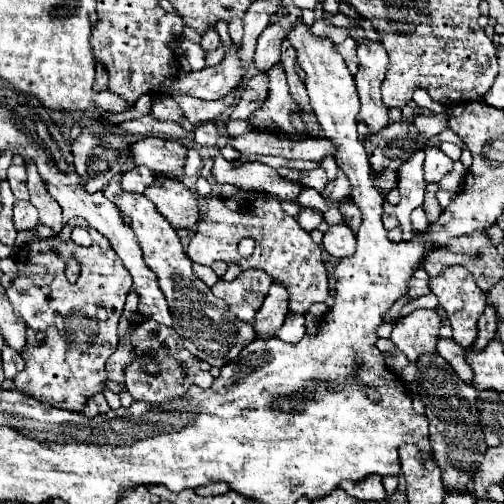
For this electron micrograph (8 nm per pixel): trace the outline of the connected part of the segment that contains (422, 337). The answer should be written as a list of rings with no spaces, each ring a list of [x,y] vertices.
[[[414,310],[396,322],[390,340],[416,364],[422,354],[436,354],[442,322],[438,310]]]

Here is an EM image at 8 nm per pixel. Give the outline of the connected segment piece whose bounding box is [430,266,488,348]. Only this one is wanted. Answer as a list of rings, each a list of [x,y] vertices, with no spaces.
[[[450,266],[440,276],[430,278],[430,290],[438,296],[440,308],[444,308],[448,314],[448,320],[454,330],[452,338],[458,342],[458,346],[470,348],[474,344],[474,338],[478,336],[478,318],[484,314],[488,306],[486,292],[478,290],[478,284],[474,282],[472,274],[462,266]]]

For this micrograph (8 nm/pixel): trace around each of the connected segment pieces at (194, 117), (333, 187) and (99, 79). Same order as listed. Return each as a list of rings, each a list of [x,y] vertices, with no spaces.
[[[230,92],[226,98],[220,98],[216,102],[206,102],[206,100],[198,100],[198,98],[190,98],[188,94],[174,94],[172,98],[176,100],[176,104],[182,108],[184,118],[188,122],[194,122],[194,126],[208,122],[208,120],[216,120],[220,114],[226,112],[228,106],[232,106],[234,102],[234,92]]]
[[[338,168],[338,176],[334,182],[328,182],[326,188],[322,190],[322,196],[328,200],[342,200],[346,196],[350,196],[350,182],[346,178],[346,174],[342,174],[342,170]]]
[[[96,64],[95,66],[96,76],[93,84],[93,90],[95,92],[101,92],[108,88],[108,73],[104,68],[103,64]]]

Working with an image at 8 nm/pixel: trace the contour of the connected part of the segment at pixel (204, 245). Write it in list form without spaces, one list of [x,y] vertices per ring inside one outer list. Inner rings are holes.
[[[256,192],[246,206],[242,206],[240,210],[230,210],[220,197],[211,197],[206,216],[202,216],[202,222],[192,236],[186,254],[192,262],[198,264],[212,264],[216,260],[224,260],[226,264],[238,264],[240,270],[264,270],[276,282],[282,282],[286,286],[286,292],[290,294],[288,308],[292,312],[306,314],[312,304],[326,302],[326,298],[330,296],[328,272],[322,260],[320,246],[312,242],[310,234],[296,220],[290,220],[290,216],[282,210],[280,204],[282,202],[276,196]],[[242,238],[252,238],[256,242],[254,254],[246,260],[242,260],[236,252],[238,240]]]

